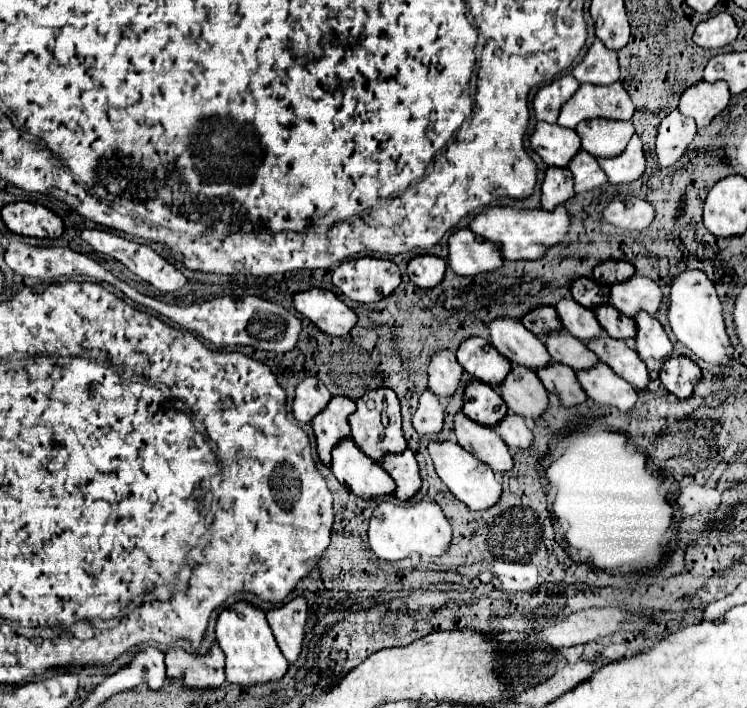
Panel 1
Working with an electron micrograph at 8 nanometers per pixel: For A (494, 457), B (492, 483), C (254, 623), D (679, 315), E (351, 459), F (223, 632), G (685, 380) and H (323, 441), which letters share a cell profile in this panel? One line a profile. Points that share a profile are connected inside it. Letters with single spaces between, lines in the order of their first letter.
A
B
C F
D
E
G
H

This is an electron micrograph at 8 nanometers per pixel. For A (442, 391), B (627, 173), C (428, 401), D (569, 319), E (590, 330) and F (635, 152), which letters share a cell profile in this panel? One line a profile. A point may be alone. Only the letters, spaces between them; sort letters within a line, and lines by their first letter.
A
B F
C
D E

